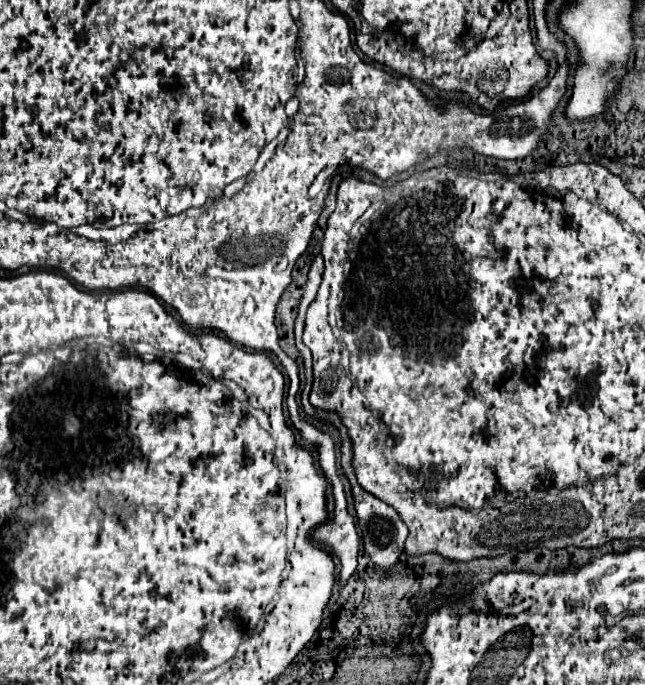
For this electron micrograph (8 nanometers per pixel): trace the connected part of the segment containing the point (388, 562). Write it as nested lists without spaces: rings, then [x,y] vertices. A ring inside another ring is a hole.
[[[337,416],[337,428],[341,432],[341,438],[343,438],[343,458],[341,458],[341,464],[343,464],[343,472],[345,476],[349,478],[351,482],[351,490],[353,490],[353,500],[355,500],[355,510],[357,510],[357,518],[359,518],[359,528],[361,528],[361,538],[363,538],[363,546],[365,546],[365,554],[369,554],[371,562],[383,570],[389,570],[401,556],[403,552],[403,544],[405,544],[405,538],[407,538],[407,526],[401,522],[401,516],[397,514],[397,510],[389,504],[385,504],[383,500],[375,498],[373,494],[365,492],[357,478],[355,478],[355,468],[351,464],[353,460],[353,452],[351,452],[351,438],[347,434],[347,428],[343,426],[341,418]]]

